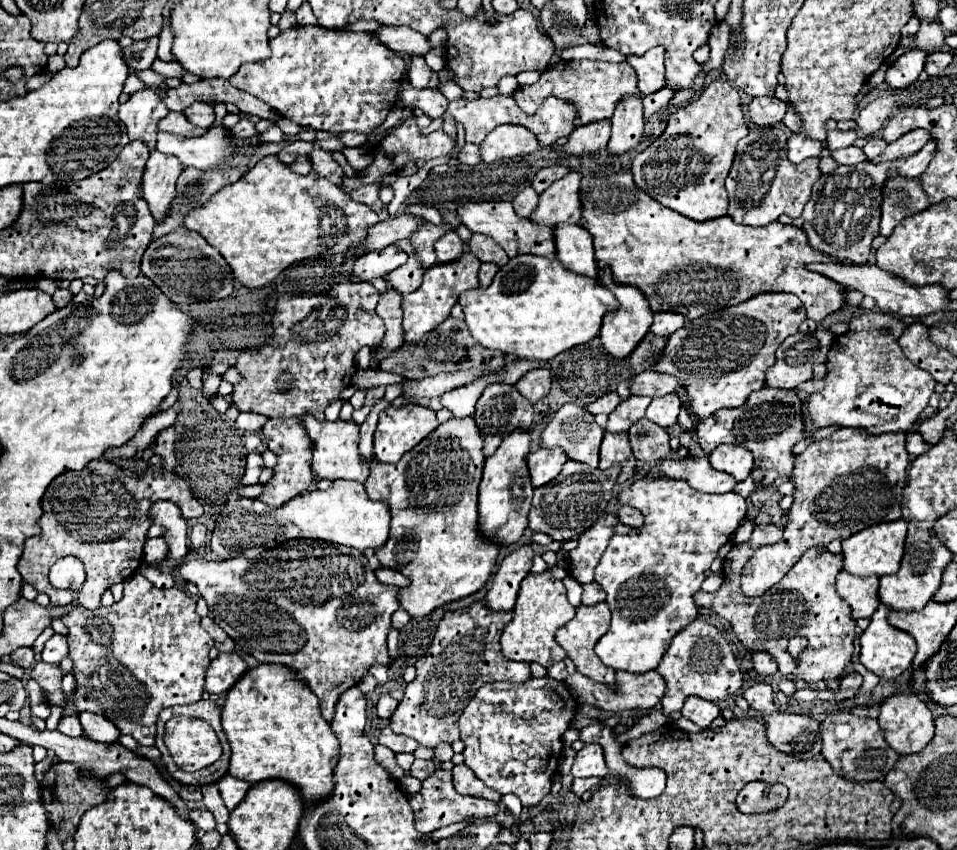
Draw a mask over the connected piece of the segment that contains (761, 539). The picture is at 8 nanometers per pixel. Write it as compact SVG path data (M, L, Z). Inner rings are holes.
M760 524L754 528L754 534L750 542L734 544L734 548L728 552L722 574L724 584L718 592L706 594L698 592L694 596L698 606L712 608L718 616L726 618L740 642L750 650L766 650L770 652L778 662L778 672L788 676L794 674L796 678L816 684L816 682L840 682L844 676L844 670L852 664L852 652L854 652L854 628L856 620L852 618L852 608L838 596L834 580L836 574L842 570L842 554L832 554L828 550L810 548L790 570L788 574L774 584L764 596L750 598L744 596L740 590L740 572L748 558L754 554L756 548L766 544L776 544L782 540L782 530L774 524ZM794 636L808 638L808 648L800 654L800 660L792 660L786 646L788 640Z

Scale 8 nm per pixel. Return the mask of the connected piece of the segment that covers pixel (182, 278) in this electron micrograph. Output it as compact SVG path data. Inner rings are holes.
M180 226L154 240L142 256L142 274L148 276L174 304L220 300L232 294L234 276L226 260L198 232Z

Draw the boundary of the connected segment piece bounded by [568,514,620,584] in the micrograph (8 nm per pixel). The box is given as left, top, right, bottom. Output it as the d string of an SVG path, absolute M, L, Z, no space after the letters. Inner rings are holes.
M602 514L582 536L578 536L576 548L568 552L568 574L580 584L594 582L594 568L602 552L606 550L606 542L614 536L614 526L618 524L616 514Z

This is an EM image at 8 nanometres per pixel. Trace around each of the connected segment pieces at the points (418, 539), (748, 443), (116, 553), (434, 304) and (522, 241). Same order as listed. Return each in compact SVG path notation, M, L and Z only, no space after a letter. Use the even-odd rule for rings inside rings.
M472 416L450 418L442 422L426 440L422 440L418 448L406 452L398 464L378 464L376 460L370 464L370 476L364 482L366 494L370 500L388 504L392 516L390 536L384 546L374 550L374 554L382 566L394 566L404 576L410 576L410 586L402 588L398 598L402 608L408 610L412 618L428 616L434 608L480 590L496 566L500 546L484 538L478 530L478 484L484 466L482 446L484 442Z
M764 386L758 392L750 394L750 400L742 408L722 408L714 416L700 420L696 424L696 434L702 450L710 454L722 442L734 442L748 448L754 454L754 480L758 486L770 486L778 476L792 476L794 454L792 448L796 442L806 438L802 402L794 390L770 388Z
M92 460L80 472L64 472L56 476L42 496L42 516L38 520L42 532L26 540L18 572L24 582L32 584L38 592L46 592L52 606L78 602L86 608L98 608L102 592L136 574L142 564L142 548L150 528L148 510L154 500L174 502L186 520L198 518L204 512L202 504L192 498L188 484L172 472L156 470L154 474L138 478L112 462ZM68 554L80 558L86 566L86 582L80 592L58 590L48 582L50 566Z
M464 252L458 260L454 260L450 264L436 264L436 266L428 268L424 272L422 286L418 290L414 290L412 294L404 296L404 302L402 302L404 342L408 342L408 344L420 342L420 338L426 332L434 330L440 322L444 322L450 316L450 310L456 304L458 294L478 286L478 268L480 268L480 260L472 252Z
M466 202L458 208L458 214L462 218L462 224L466 224L472 232L480 232L494 238L510 258L518 254L538 254L544 258L556 258L554 228L534 224L528 218L518 218L512 202Z

